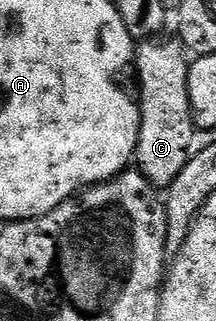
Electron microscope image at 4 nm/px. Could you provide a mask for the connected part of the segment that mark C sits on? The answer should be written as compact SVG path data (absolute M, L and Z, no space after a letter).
M149 38L144 41L145 44L136 49L135 52L135 68L137 64L137 80L141 83L141 96L139 95L139 107L141 110L141 125L139 126L139 138L137 139L137 150L135 153L136 167L142 172L149 181L153 183L153 187L158 190L168 190L171 182L175 182L175 178L179 178L179 170L183 170L183 166L187 166L190 156L195 151L195 143L193 144L193 132L195 133L195 125L193 123L193 111L191 110L191 98L187 94L187 74L189 73L190 61L185 60L187 57L187 49L180 39L161 40L162 38Z

